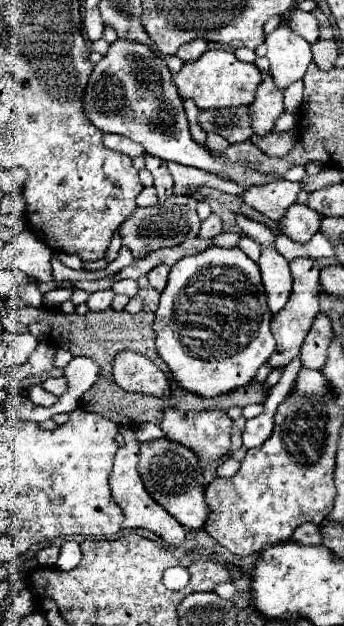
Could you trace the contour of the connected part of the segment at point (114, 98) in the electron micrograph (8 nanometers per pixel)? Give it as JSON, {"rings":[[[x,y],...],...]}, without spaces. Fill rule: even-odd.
{"rings":[[[116,39],[108,47],[106,55],[100,63],[96,63],[90,75],[90,83],[84,93],[84,111],[98,129],[102,129],[104,133],[118,133],[140,143],[152,157],[192,165],[216,175],[226,175],[244,187],[278,179],[260,173],[258,167],[250,163],[222,163],[216,153],[210,153],[190,137],[182,97],[172,81],[172,73],[166,65],[166,55],[158,55],[148,45]]]}

